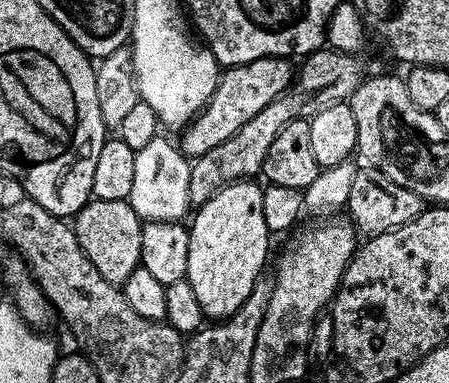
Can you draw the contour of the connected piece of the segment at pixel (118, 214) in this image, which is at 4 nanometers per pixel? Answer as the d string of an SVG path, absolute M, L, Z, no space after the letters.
M92 198L78 211L77 216L73 217L72 227L80 242L80 250L84 250L88 262L92 262L92 266L96 266L96 270L100 270L101 276L108 278L108 282L121 286L128 278L128 274L132 274L132 270L136 270L141 265L140 238L143 223L144 221L136 214L136 210L132 210L129 200L108 202Z

